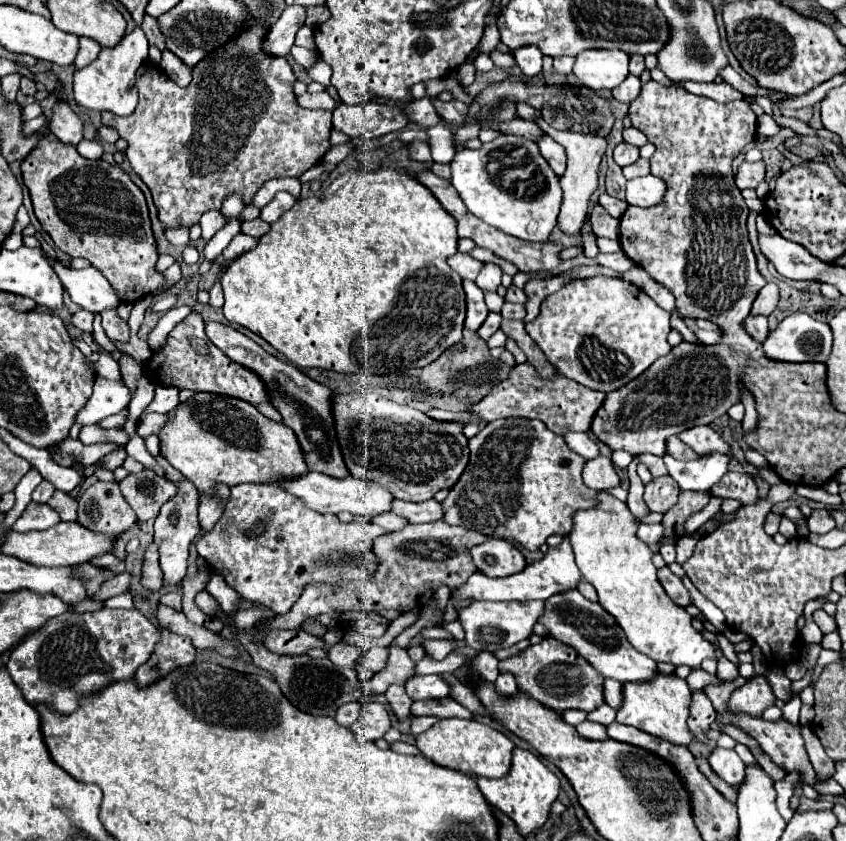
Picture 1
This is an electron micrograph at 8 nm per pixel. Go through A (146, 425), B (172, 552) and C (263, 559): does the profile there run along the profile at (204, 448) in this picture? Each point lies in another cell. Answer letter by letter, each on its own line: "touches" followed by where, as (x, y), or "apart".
A: touches (160, 425)
B: touches (193, 483)
C: touches (250, 482)

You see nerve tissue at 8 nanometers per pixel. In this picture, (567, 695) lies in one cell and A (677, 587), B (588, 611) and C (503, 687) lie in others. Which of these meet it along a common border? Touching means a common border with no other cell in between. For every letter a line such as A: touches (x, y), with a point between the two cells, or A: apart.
A: apart
B: touches (578, 654)
C: touches (513, 677)

